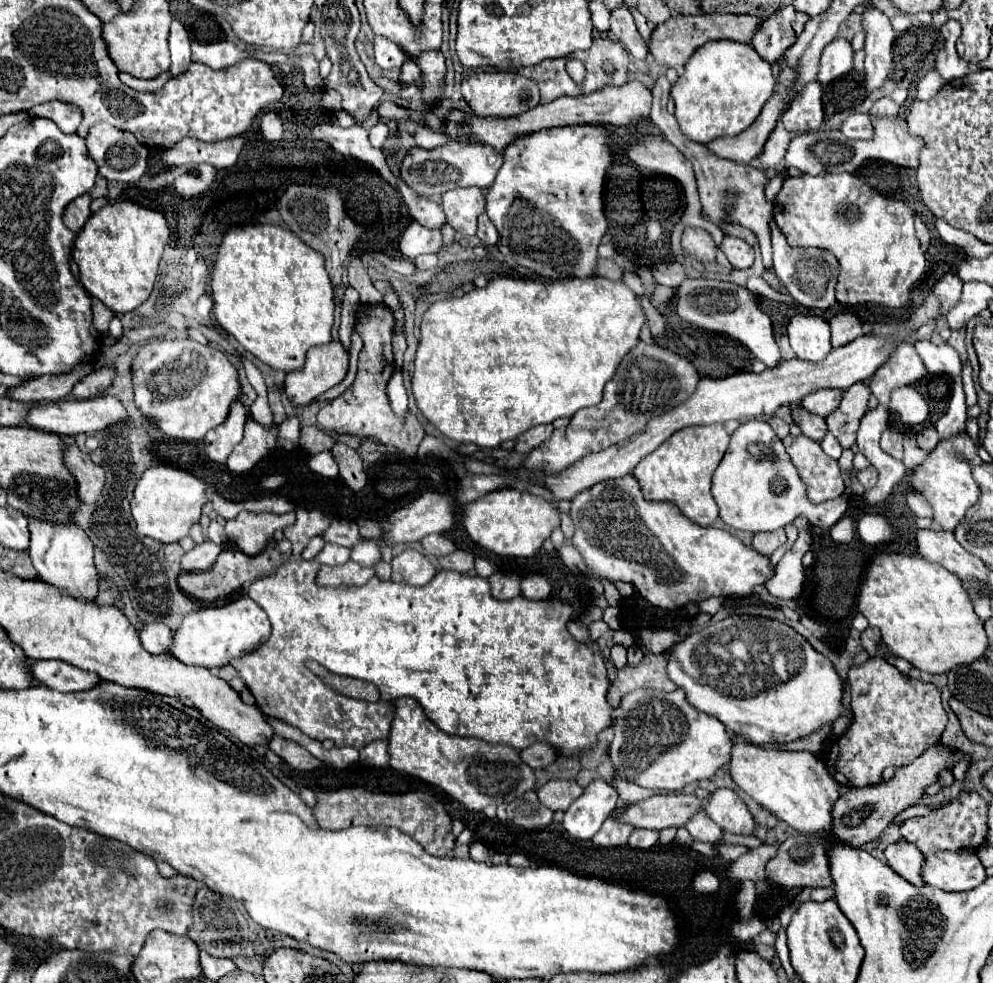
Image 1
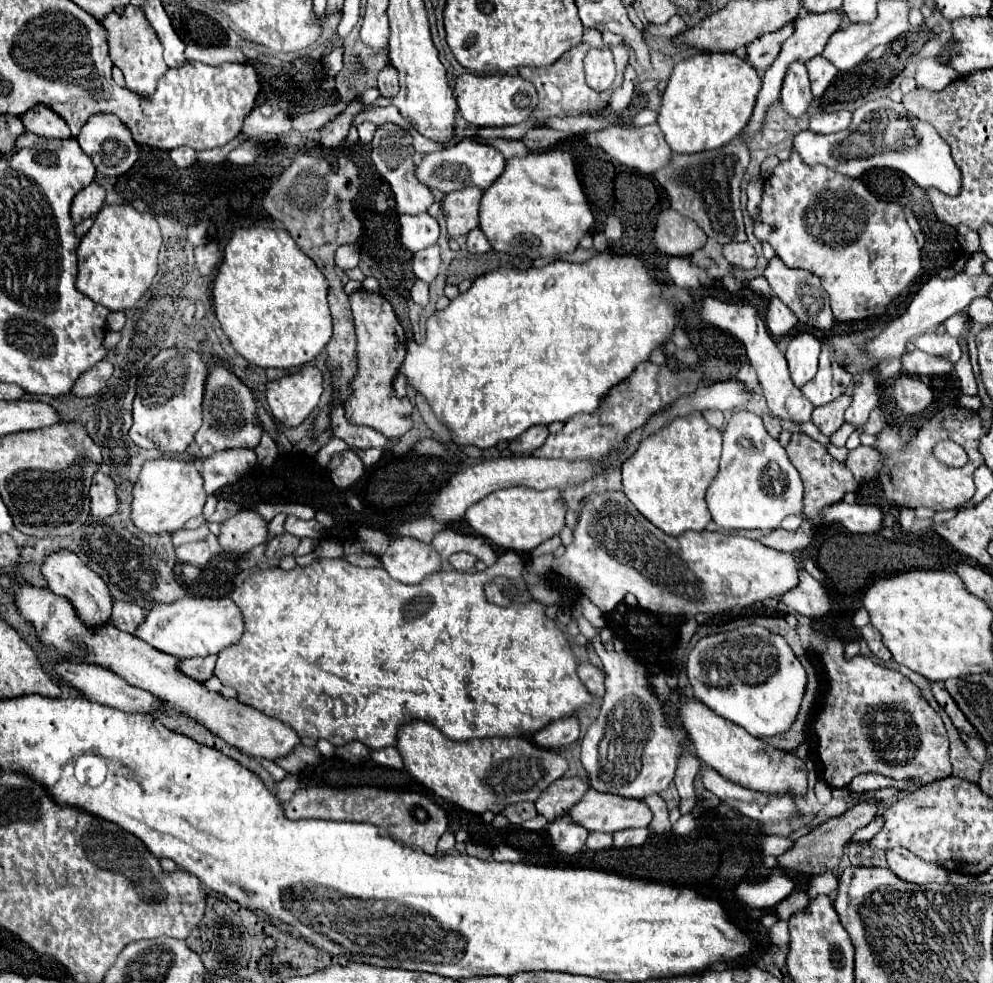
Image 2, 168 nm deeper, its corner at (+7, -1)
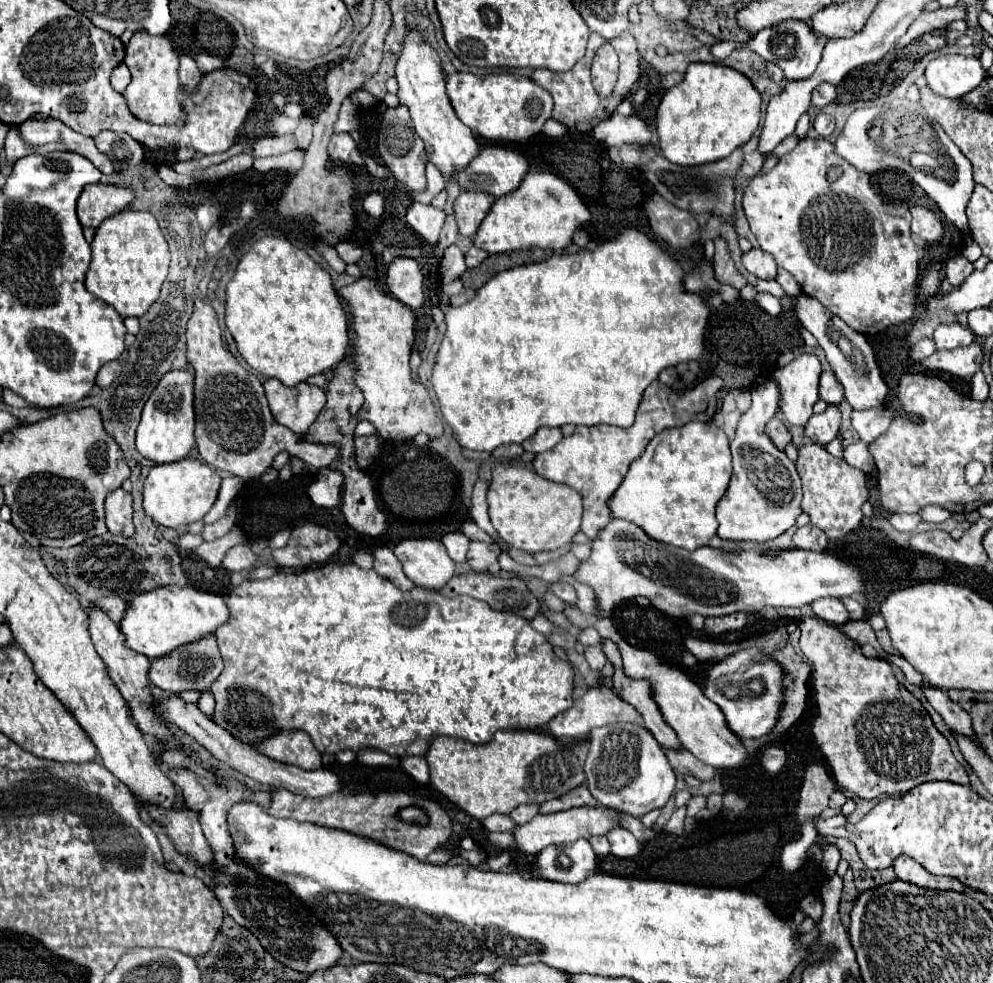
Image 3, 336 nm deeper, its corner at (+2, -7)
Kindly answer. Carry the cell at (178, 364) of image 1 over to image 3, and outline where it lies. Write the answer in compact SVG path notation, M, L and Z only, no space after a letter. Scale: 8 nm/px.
M171 369L159 379L155 391L143 407L137 427L137 451L153 463L173 463L189 457L195 447L195 409L193 409L195 373L191 369Z

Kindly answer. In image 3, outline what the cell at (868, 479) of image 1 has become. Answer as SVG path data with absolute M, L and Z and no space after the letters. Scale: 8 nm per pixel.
M863 441L849 443L849 445L845 447L845 455L843 455L843 459L845 459L851 467L861 469L865 475L869 475L869 473L875 471L873 457L871 457L871 453L869 453L869 449L867 449L867 443L863 443Z

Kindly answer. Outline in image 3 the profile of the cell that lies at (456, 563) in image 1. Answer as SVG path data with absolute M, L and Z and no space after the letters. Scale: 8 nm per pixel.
M471 543L471 549L467 553L467 565L475 571L487 571L487 567L497 561L499 553L501 549L495 543Z

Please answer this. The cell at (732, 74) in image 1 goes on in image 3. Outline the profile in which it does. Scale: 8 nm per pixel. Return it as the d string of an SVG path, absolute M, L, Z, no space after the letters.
M689 63L679 85L671 87L657 109L661 153L677 165L703 165L723 159L745 145L759 125L761 95L743 73L719 63Z

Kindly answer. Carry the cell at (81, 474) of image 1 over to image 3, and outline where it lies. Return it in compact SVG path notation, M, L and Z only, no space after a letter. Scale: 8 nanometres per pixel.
M115 489L105 499L105 519L107 529L115 535L133 535L133 509L131 509L131 495L123 489Z

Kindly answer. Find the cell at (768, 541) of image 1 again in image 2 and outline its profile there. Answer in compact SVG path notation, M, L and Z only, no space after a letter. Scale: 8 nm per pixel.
M802 523L796 531L786 531L786 529L774 529L772 533L760 537L760 543L766 547L778 549L778 551L800 551L810 545L814 535L812 523Z

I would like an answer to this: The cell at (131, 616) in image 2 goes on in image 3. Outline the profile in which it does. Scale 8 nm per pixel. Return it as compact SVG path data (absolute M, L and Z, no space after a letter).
M101 597L95 605L101 607L115 623L119 623L119 619L123 619L123 611L127 611L127 601L121 597Z

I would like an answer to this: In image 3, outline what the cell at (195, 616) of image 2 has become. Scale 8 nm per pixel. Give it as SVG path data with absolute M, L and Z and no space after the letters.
M159 587L155 591L135 595L119 627L133 651L143 653L149 659L159 659L177 647L195 643L203 639L203 635L215 633L217 627L227 623L227 619L229 607L219 595L195 591L193 587Z

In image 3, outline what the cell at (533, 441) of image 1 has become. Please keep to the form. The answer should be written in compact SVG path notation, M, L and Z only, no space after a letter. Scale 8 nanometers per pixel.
M541 427L531 439L523 441L523 449L529 453L543 453L561 441L561 431L557 427Z

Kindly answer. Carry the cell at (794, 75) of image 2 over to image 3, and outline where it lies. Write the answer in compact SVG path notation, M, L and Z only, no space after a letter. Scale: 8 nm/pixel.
M783 21L779 25L773 25L773 27L767 27L767 29L759 31L755 35L755 39L743 43L741 47L761 55L765 61L777 63L783 69L787 81L799 81L799 79L807 79L807 77L813 75L813 71L819 65L821 51L825 47L825 43L827 43L825 37L811 35L811 25L809 23L803 23L803 21Z

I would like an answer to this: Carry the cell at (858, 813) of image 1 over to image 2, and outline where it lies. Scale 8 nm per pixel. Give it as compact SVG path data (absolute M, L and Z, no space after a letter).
M876 801L872 803L864 803L864 805L856 805L852 809L848 809L846 813L842 813L840 817L834 817L834 819L828 819L826 823L822 823L820 827L814 827L810 829L806 835L802 835L796 845L778 857L778 863L780 867L788 867L788 869L794 869L794 867L804 867L804 865L798 865L798 863L804 863L808 861L808 867L806 867L806 873L810 875L816 875L820 871L826 871L826 869L832 869L836 871L838 869L838 863L840 863L840 857L844 853L844 845L850 841L850 837L862 829L866 823L870 823L876 815Z

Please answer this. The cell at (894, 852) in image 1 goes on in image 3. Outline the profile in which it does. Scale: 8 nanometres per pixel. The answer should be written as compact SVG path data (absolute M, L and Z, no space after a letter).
M899 857L899 859L895 859L893 867L895 867L895 873L897 873L897 879L913 883L913 885L919 885L919 887L925 887L925 889L935 889L935 891L941 891L941 889L963 891L965 889L965 885L959 883L957 879L931 875L919 863L915 863L911 857Z

